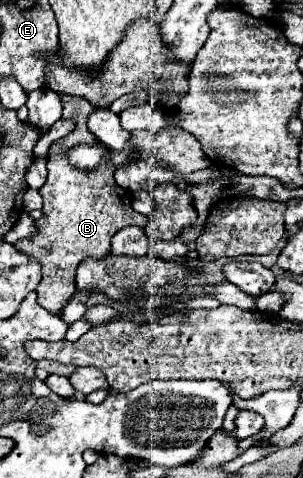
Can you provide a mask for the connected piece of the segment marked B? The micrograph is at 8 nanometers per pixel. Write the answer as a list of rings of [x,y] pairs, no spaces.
[[[58,94],[60,102],[64,106],[62,120],[72,120],[74,130],[56,140],[48,150],[48,180],[40,188],[40,194],[44,198],[44,216],[36,222],[40,228],[40,234],[34,238],[26,238],[16,242],[16,248],[26,252],[28,256],[36,258],[42,264],[42,282],[38,284],[38,302],[58,314],[62,312],[62,306],[74,292],[74,276],[76,268],[82,258],[102,258],[110,252],[110,240],[112,236],[122,230],[124,226],[148,226],[148,216],[136,212],[132,208],[130,194],[120,188],[114,182],[114,166],[104,160],[104,164],[96,166],[96,170],[84,172],[76,170],[76,166],[70,164],[68,152],[78,144],[100,144],[92,132],[88,132],[88,116],[90,112],[98,110],[98,106],[90,104],[82,96],[68,96]]]

